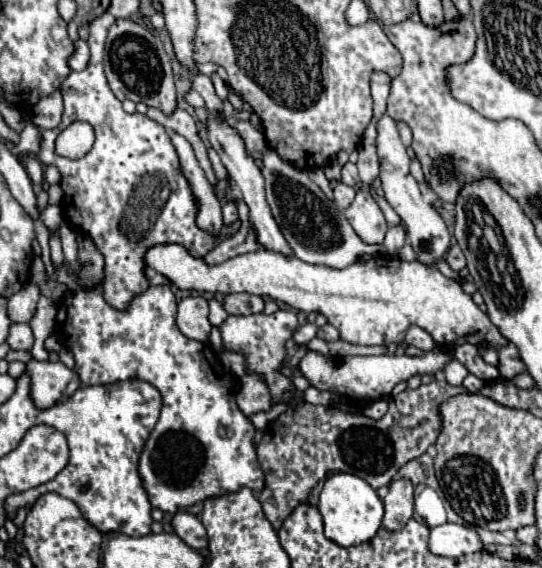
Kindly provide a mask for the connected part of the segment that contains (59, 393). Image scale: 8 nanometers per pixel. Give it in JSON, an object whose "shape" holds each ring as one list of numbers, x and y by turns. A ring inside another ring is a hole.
{"shape":[[30,359,26,371,32,377,32,399,40,409,66,401,80,387,78,373,68,369,62,361,52,363]]}

